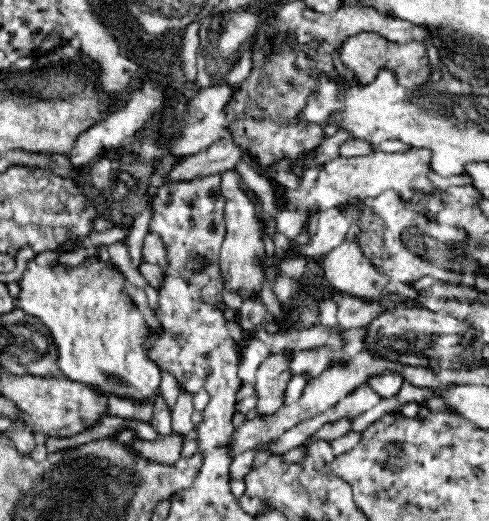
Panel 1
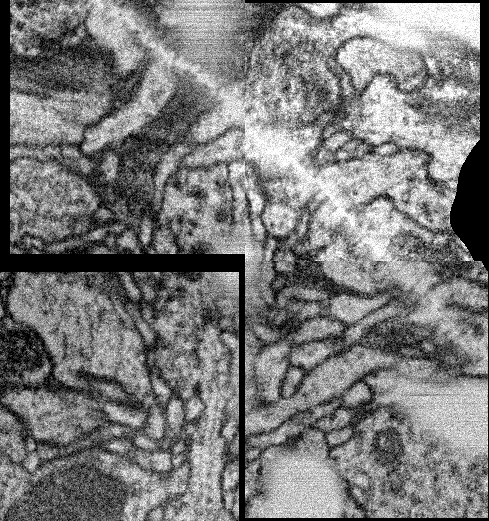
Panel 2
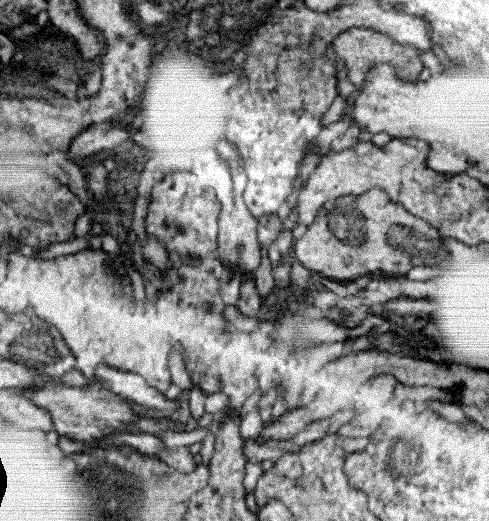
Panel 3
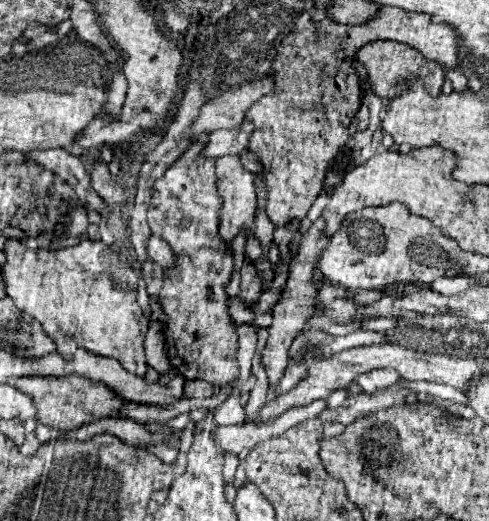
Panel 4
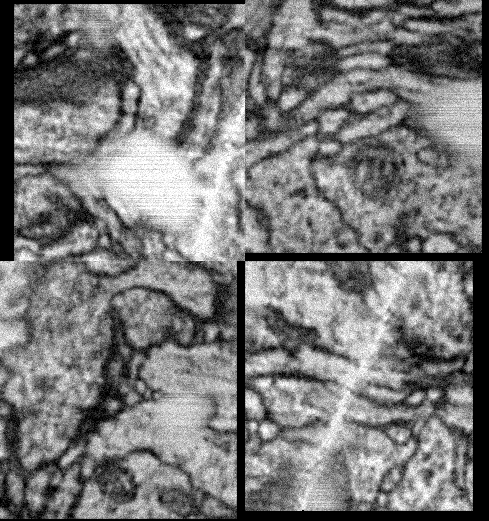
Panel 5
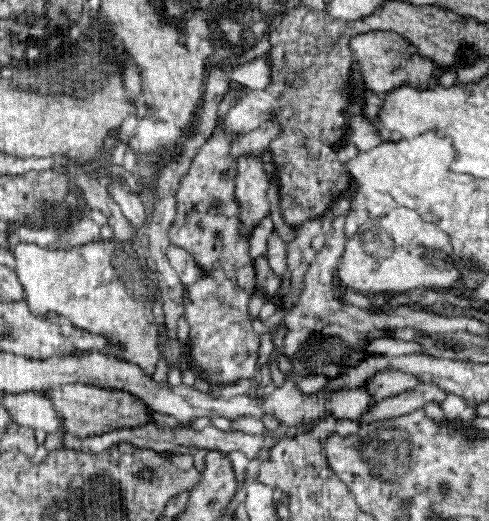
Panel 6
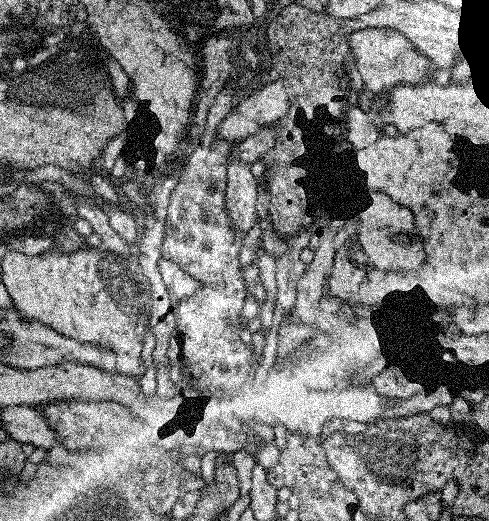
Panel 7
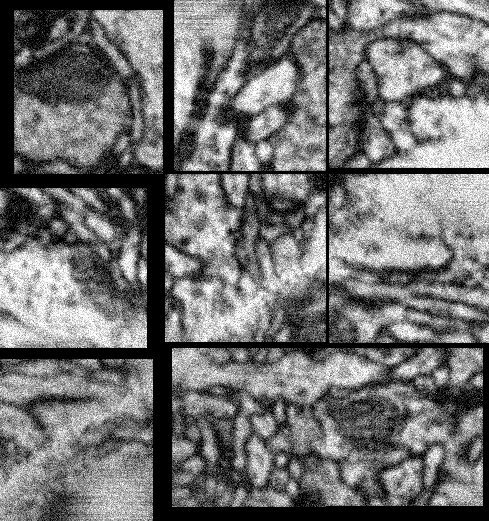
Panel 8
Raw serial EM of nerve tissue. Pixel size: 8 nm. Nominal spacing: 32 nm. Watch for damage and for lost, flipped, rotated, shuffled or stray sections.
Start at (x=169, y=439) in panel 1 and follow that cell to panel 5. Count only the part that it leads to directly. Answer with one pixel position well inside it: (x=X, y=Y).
(x=399, y=434)

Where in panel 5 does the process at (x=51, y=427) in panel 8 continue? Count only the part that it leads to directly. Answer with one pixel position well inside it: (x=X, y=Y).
(x=293, y=402)

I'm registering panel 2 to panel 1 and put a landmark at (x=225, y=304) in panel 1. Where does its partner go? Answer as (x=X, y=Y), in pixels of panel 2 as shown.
(x=216, y=312)

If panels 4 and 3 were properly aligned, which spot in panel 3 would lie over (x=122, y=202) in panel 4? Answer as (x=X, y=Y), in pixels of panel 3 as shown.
(x=123, y=208)

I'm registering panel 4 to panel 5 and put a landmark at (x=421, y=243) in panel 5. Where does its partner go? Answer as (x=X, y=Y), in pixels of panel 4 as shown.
(x=425, y=520)

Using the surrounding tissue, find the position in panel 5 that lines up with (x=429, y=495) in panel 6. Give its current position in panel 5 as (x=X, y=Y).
(x=412, y=209)

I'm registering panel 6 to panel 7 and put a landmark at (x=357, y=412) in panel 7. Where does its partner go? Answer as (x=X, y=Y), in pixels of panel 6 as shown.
(x=351, y=409)

